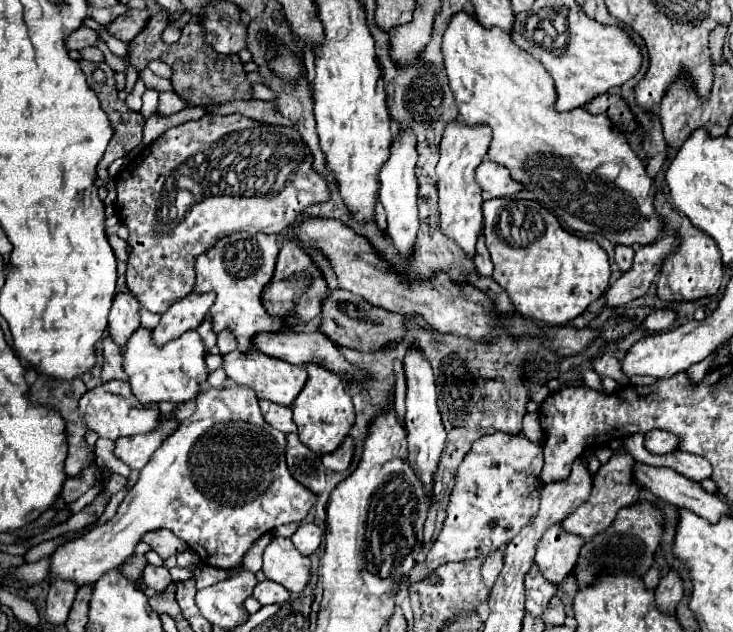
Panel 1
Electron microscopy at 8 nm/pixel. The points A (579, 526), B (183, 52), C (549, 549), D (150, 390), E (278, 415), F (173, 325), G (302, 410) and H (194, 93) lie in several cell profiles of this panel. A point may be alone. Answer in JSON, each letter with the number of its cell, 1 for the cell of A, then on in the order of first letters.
{"A":1,"B":2,"C":3,"D":4,"E":5,"F":6,"G":7,"H":2}

